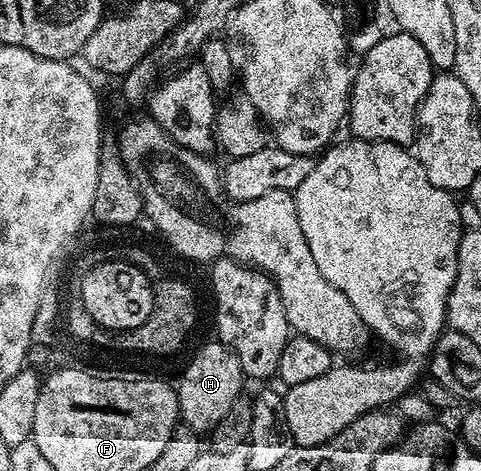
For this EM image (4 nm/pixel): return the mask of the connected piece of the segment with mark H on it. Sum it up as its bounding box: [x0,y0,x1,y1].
[176,341,244,433]

